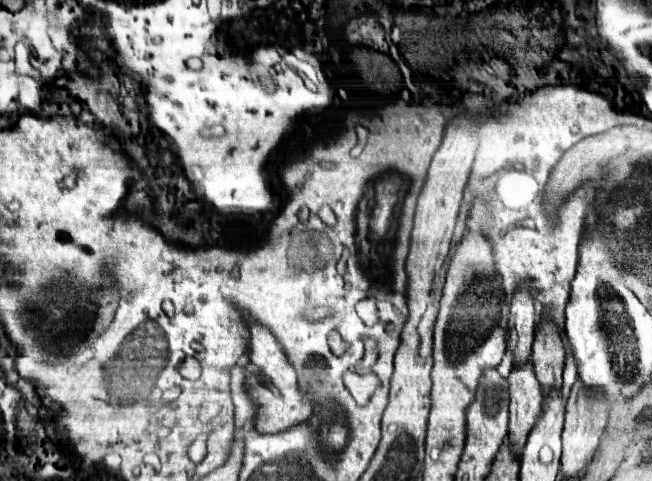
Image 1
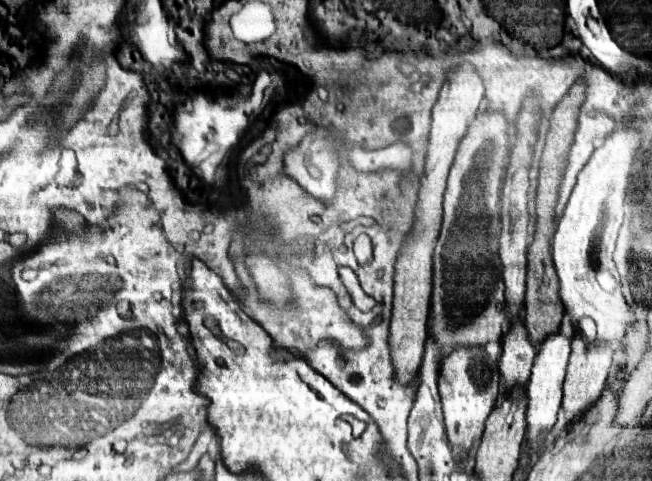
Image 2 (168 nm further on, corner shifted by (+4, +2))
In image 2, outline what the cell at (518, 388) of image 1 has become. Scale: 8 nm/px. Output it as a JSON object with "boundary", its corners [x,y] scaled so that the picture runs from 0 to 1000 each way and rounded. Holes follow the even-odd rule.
{"boundary":[[[801,661],[779,678],[779,690],[770,699],[770,732],[764,740],[764,765],[773,786],[776,823],[798,802],[807,807],[813,790],[813,769],[822,744],[822,723],[816,723]]]}

